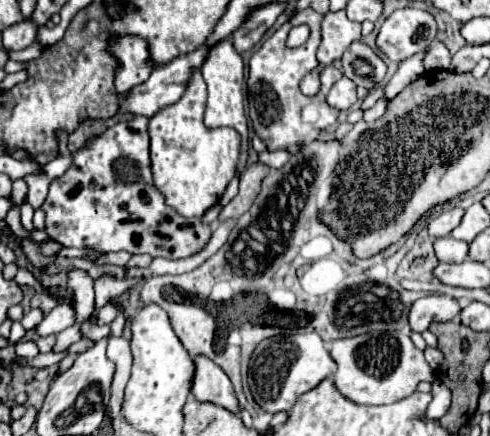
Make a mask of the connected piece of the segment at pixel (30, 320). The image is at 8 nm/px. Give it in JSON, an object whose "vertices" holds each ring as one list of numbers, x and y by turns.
{"vertices":[[31,310,29,314,25,314,25,316,23,316,21,326,23,326,25,330,31,330,31,328,35,328,41,320,43,320,43,312,41,312,41,310]]}

